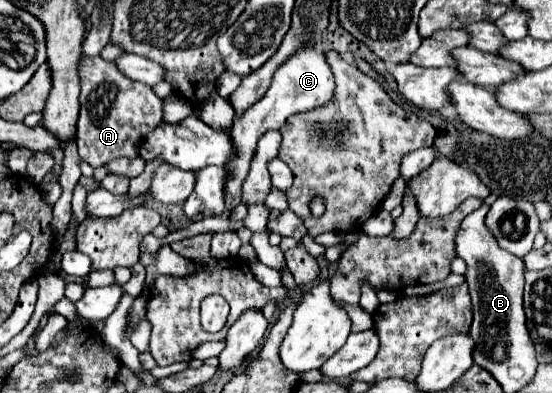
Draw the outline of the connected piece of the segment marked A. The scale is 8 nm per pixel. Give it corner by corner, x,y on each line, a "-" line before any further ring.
81,55
77,69
81,81
81,115
77,121
79,157
93,169
103,167
107,161
117,157
137,157
137,143
149,133
149,129
155,129
155,125
163,121
161,99
149,85
121,77
115,65
101,57

